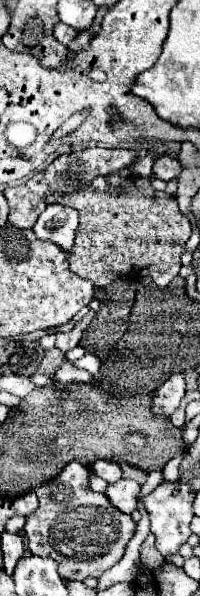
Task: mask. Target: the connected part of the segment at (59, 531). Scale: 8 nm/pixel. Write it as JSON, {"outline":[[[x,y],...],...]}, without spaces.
{"outline":[[[69,462],[59,476],[35,488],[39,508],[27,516],[25,534],[35,556],[49,556],[57,562],[59,574],[65,580],[99,578],[121,556],[127,542],[135,536],[131,516],[113,508],[105,494],[93,492],[89,486],[89,470],[79,462]]]}

